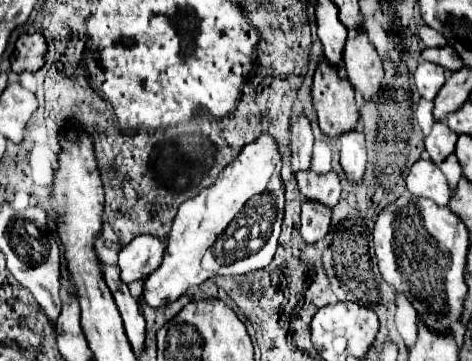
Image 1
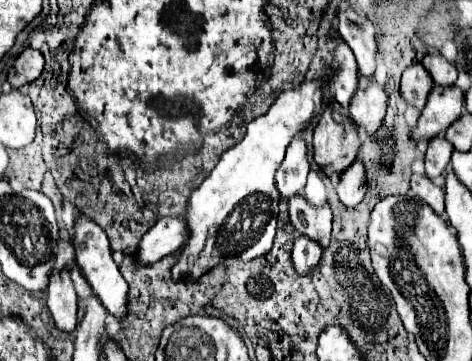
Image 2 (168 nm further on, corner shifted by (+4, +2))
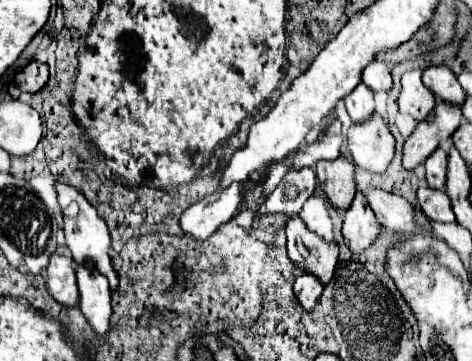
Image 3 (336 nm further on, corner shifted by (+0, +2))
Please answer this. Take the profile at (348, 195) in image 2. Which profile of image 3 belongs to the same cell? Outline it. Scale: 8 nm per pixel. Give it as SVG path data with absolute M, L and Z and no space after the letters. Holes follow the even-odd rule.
M356 192L350 208L346 210L342 234L348 240L350 248L356 252L362 252L366 246L370 246L378 234L374 212L362 192Z

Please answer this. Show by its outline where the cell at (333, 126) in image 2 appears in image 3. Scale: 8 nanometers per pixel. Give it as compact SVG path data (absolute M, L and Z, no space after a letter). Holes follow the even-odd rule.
M344 154L336 160L320 160L316 164L320 188L326 192L328 200L336 208L348 208L352 196L356 194L356 176L354 162Z

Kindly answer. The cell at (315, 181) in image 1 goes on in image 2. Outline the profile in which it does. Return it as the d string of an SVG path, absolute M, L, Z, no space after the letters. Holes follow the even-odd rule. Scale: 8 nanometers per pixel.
M298 194L288 200L288 216L298 234L316 240L322 248L328 248L332 230L332 212L328 204L316 208L308 204L302 194Z

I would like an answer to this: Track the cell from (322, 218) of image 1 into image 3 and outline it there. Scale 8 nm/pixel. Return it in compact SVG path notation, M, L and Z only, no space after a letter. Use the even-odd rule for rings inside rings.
M304 272L304 274L296 276L296 280L294 280L294 292L296 292L298 300L302 302L302 306L308 308L308 310L316 304L316 300L318 300L322 288L324 288L324 286L322 286L322 282L318 280L318 276L314 276L314 274L310 274L310 272Z

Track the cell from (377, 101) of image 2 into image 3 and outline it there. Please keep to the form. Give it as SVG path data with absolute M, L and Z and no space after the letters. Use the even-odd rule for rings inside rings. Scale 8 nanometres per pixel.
M374 112L366 122L348 130L348 152L356 166L382 174L394 158L394 136L386 120Z

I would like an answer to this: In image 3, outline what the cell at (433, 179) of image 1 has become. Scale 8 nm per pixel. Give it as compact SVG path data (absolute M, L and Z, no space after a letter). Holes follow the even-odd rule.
M420 188L418 190L418 200L422 212L436 222L454 222L454 212L450 206L450 198L442 190L432 190L432 188Z

